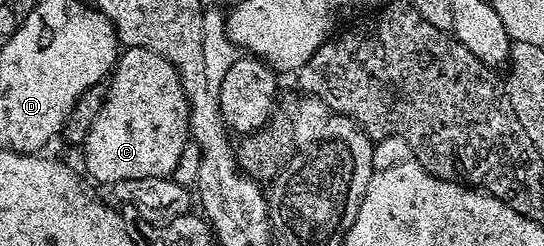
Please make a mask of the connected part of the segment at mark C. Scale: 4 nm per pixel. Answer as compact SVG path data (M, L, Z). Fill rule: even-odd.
M125 48L108 86L103 110L83 145L86 170L105 186L127 178L172 177L185 144L191 140L189 107L175 66L151 50Z

